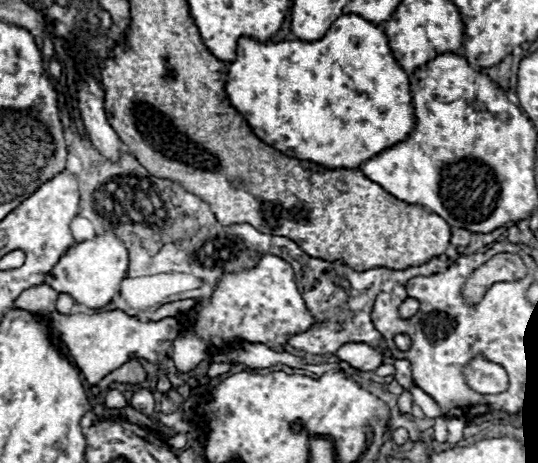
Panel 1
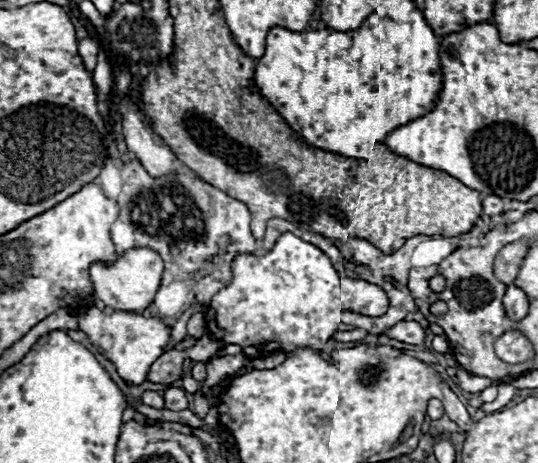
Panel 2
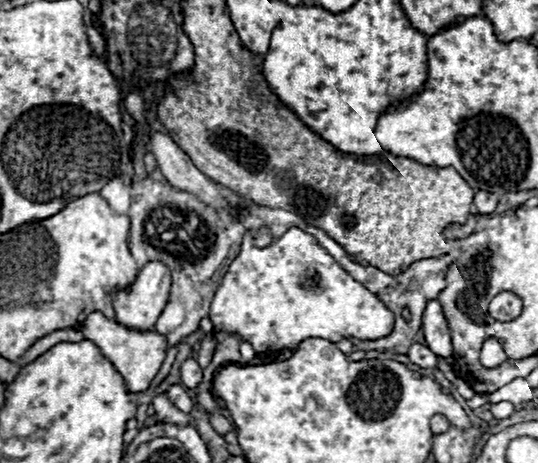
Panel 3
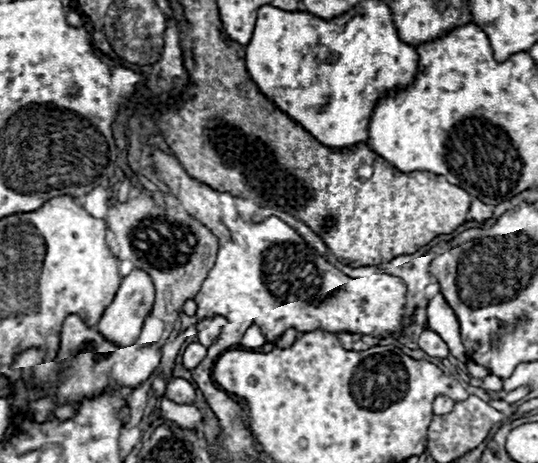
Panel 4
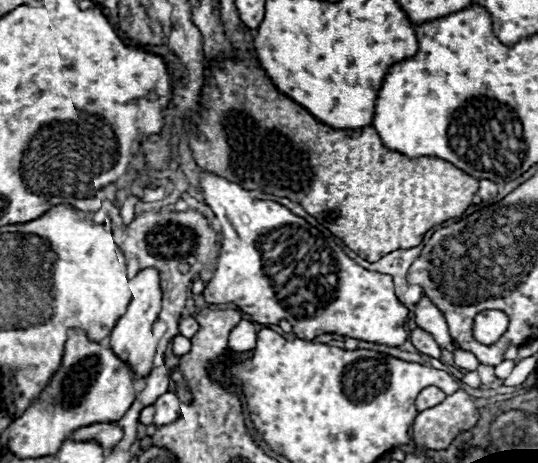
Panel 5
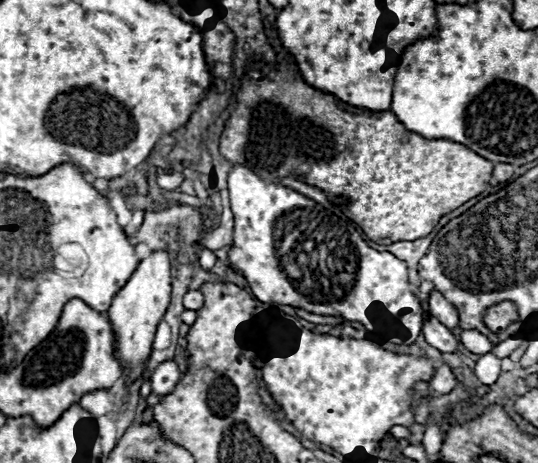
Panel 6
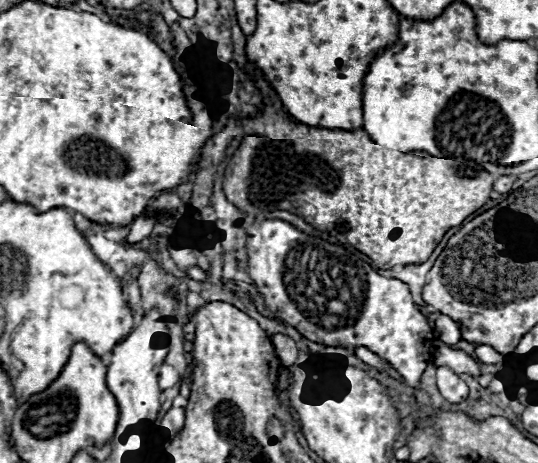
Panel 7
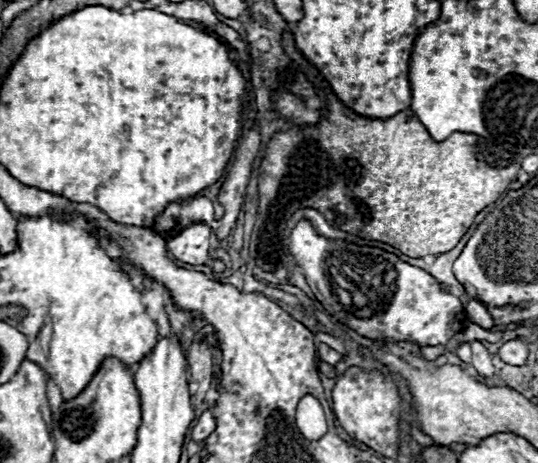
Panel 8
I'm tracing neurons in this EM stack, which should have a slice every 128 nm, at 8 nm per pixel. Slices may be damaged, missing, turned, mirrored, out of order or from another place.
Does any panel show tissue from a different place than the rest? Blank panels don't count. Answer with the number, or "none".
none

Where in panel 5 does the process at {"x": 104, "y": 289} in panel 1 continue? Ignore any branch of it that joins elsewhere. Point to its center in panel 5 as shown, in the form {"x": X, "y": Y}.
{"x": 135, "y": 339}

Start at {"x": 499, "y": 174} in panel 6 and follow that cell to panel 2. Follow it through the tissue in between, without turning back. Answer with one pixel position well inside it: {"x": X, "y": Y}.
{"x": 492, "y": 206}

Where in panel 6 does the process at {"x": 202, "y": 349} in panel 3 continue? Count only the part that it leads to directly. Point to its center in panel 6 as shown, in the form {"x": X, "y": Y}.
{"x": 193, "y": 300}

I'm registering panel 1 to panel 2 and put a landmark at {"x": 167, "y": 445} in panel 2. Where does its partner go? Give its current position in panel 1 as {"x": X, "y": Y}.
{"x": 134, "y": 449}

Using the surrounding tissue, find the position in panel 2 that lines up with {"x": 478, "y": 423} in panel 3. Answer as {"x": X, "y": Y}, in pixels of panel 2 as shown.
{"x": 473, "y": 404}

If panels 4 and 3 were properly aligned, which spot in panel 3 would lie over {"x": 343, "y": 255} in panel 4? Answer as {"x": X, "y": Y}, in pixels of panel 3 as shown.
{"x": 360, "y": 260}

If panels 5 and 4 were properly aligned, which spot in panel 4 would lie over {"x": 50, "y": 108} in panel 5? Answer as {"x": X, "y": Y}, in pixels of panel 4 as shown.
{"x": 36, "y": 103}

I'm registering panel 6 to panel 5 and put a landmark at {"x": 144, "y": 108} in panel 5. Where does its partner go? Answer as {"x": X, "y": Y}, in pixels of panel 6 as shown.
{"x": 164, "y": 84}

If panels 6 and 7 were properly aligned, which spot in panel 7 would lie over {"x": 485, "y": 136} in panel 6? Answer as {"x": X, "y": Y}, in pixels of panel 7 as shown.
{"x": 458, "y": 154}

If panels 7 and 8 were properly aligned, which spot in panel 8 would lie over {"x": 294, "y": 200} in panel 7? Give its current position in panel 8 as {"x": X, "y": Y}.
{"x": 320, "y": 191}

